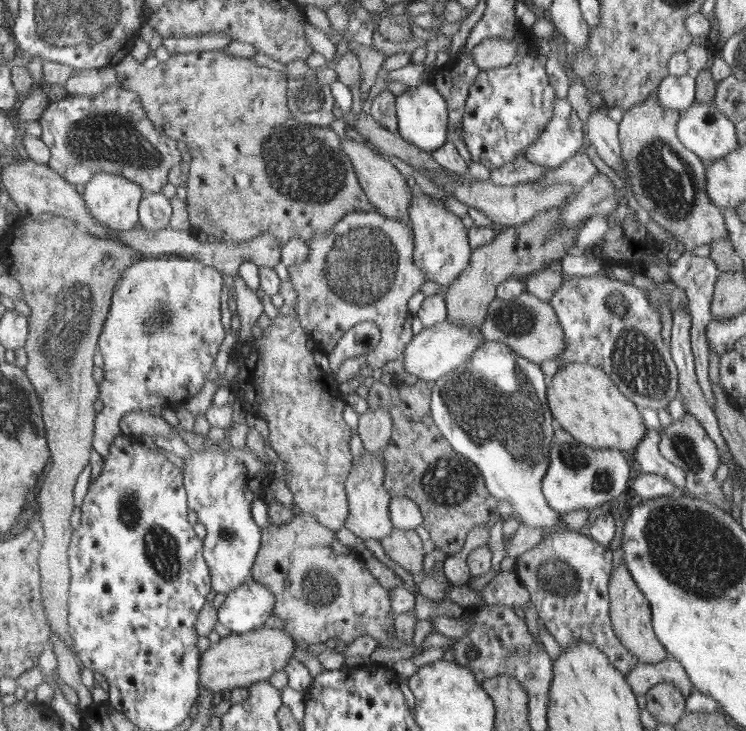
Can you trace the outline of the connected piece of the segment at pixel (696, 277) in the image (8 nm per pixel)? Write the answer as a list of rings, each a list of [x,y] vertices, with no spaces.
[[[687,251],[685,254],[681,254],[680,257],[667,268],[669,272],[669,280],[675,282],[677,286],[683,287],[689,297],[689,312],[692,315],[692,349],[694,350],[694,357],[696,358],[696,373],[698,374],[698,381],[702,386],[705,398],[711,406],[711,411],[715,408],[715,396],[712,391],[711,378],[709,378],[709,350],[708,337],[706,336],[706,330],[711,322],[711,300],[714,290],[714,282],[718,279],[719,270],[717,265],[711,257],[699,257]]]

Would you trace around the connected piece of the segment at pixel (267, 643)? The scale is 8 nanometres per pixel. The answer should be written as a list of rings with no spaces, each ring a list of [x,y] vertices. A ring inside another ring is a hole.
[[[262,627],[251,633],[232,633],[220,638],[217,644],[205,650],[199,659],[199,683],[201,687],[214,690],[218,695],[225,696],[233,689],[250,687],[255,683],[269,681],[275,673],[283,671],[293,659],[295,650],[302,643],[293,639],[291,634],[279,628]]]

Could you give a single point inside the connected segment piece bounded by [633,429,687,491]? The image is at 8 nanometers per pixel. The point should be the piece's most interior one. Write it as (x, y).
(648, 455)

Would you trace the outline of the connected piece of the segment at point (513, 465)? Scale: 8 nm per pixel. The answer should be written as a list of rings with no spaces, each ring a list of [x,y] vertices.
[[[486,341],[468,362],[437,382],[432,393],[432,416],[454,449],[478,465],[490,493],[498,499],[507,500],[523,524],[546,530],[544,539],[535,548],[515,558],[514,567],[532,596],[531,601],[536,606],[540,622],[561,648],[571,648],[581,642],[597,646],[603,654],[607,654],[611,664],[627,676],[640,662],[617,638],[612,623],[610,578],[614,568],[614,551],[590,535],[562,527],[562,514],[550,505],[543,490],[543,479],[552,461],[551,449],[556,428],[548,402],[548,385],[549,379],[541,364],[527,360],[507,343]]]

